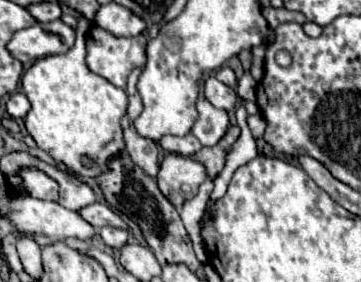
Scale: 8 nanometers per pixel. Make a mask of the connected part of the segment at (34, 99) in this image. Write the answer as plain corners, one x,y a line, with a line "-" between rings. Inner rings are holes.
80,16
75,28
74,47
62,55
38,59
22,75
22,89
32,103
28,119
24,119
28,133
54,161
62,161
68,169
82,177
96,177
106,169
106,161
110,157
124,151
120,119
128,107
126,91
114,87
110,81
94,75
86,67
86,35
89,28
89,21

